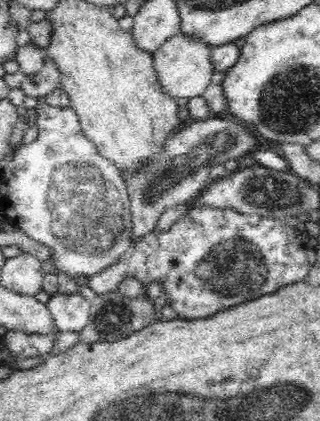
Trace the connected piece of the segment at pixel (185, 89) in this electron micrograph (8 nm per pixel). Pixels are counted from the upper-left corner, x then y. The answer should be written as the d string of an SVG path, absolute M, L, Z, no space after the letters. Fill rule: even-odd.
M176 33L170 37L155 53L152 53L155 72L162 90L173 99L191 99L203 95L207 86L211 84L211 75L215 68L210 58L211 47L194 37L187 37L184 33Z

